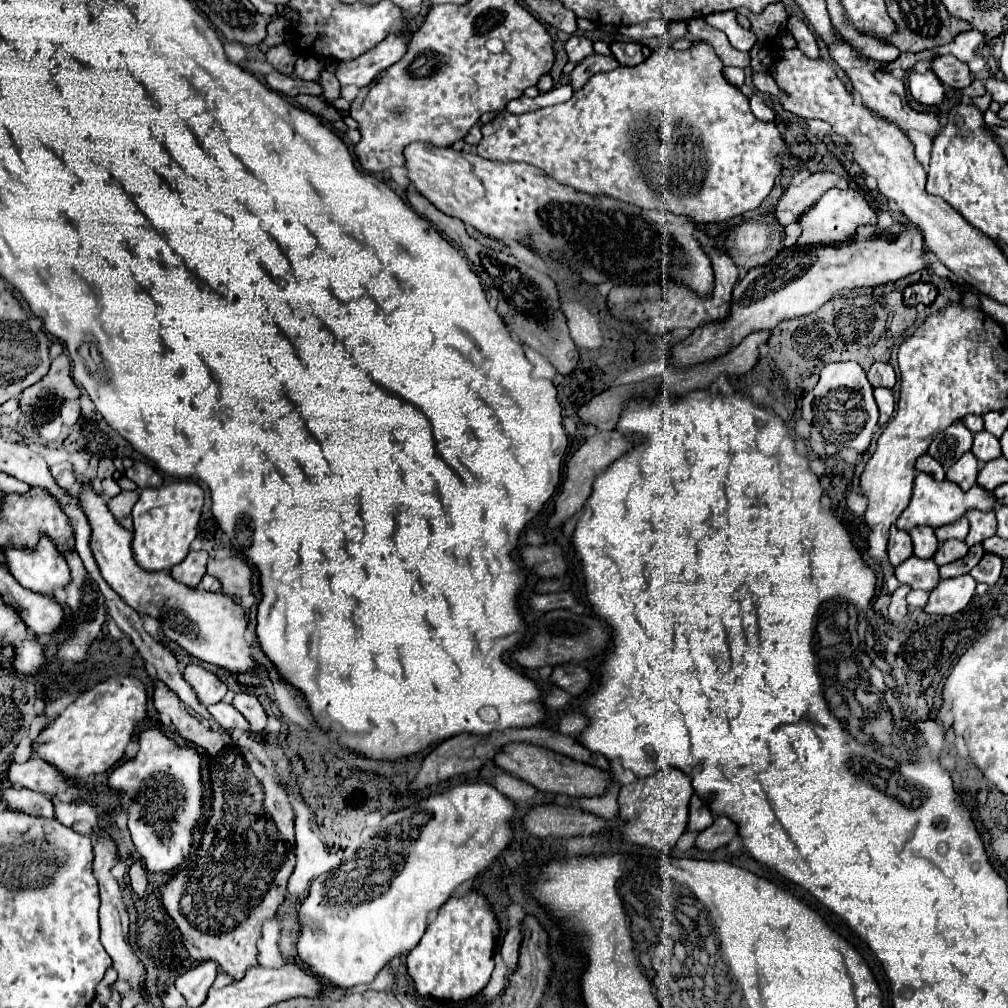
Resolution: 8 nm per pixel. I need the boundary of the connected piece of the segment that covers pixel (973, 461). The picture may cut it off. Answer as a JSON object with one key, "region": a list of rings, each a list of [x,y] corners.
{"region":[[[966,452],[956,464],[952,464],[946,472],[946,478],[956,482],[960,488],[970,488],[976,484],[978,476],[978,458],[972,452]]]}

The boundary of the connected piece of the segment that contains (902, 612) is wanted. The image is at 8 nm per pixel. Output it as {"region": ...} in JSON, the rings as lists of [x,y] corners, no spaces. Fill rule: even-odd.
{"region":[[[900,586],[892,594],[892,602],[888,606],[888,618],[890,622],[900,622],[906,616],[906,594],[910,592],[908,586]]]}

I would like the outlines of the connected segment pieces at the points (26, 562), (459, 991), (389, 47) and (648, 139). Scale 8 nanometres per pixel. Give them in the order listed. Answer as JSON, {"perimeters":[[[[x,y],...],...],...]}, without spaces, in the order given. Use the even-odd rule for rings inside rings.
{"perimeters":[[[[42,538],[36,552],[6,550],[12,576],[32,592],[54,598],[56,590],[64,590],[70,584],[70,570],[66,560],[56,552],[48,538]]],[[[466,894],[462,898],[450,898],[440,910],[434,922],[428,924],[420,944],[408,954],[408,974],[414,980],[416,994],[422,998],[438,998],[438,1000],[452,1000],[452,1002],[464,1002],[484,990],[484,986],[490,982],[490,974],[494,970],[494,948],[500,934],[500,926],[494,918],[494,912],[486,898],[480,894]]],[[[402,32],[402,36],[386,36],[386,40],[378,44],[378,48],[372,48],[370,52],[364,52],[354,60],[338,62],[336,78],[342,86],[370,84],[378,76],[378,72],[386,70],[406,54],[406,44],[410,42],[410,36],[412,34],[408,32]]],[[[694,42],[690,46],[690,50],[684,50],[684,52],[678,52],[672,46],[660,46],[660,48],[652,50],[652,56],[648,60],[644,60],[642,64],[636,64],[636,66],[630,66],[630,68],[628,66],[618,66],[612,72],[594,74],[586,82],[586,86],[580,92],[574,92],[574,96],[564,104],[540,108],[536,112],[526,112],[526,114],[520,114],[520,116],[502,112],[490,124],[482,126],[482,140],[478,144],[478,154],[488,158],[488,160],[498,160],[498,162],[526,162],[526,164],[532,164],[532,166],[544,170],[556,182],[566,184],[566,186],[570,186],[570,188],[574,188],[578,192],[608,194],[608,196],[614,196],[618,200],[636,204],[640,208],[686,214],[692,220],[698,220],[698,224],[706,224],[706,222],[730,220],[730,218],[734,218],[738,214],[744,214],[748,210],[754,210],[754,208],[758,208],[762,204],[762,200],[772,190],[776,176],[780,176],[780,170],[774,164],[774,154],[780,148],[782,148],[782,136],[780,136],[776,124],[774,122],[768,124],[768,122],[758,120],[750,110],[748,98],[736,86],[726,82],[726,78],[722,74],[722,62],[716,56],[714,48],[710,48],[710,44],[706,44],[706,42]]]]}

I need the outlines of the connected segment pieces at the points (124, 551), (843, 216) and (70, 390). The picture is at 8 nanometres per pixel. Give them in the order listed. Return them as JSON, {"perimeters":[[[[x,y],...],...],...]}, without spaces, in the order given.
{"perimeters":[[[[76,478],[76,482],[80,486],[78,500],[82,500],[82,508],[86,508],[86,516],[90,516],[90,526],[94,528],[90,538],[92,554],[98,562],[102,578],[120,594],[120,598],[136,612],[154,616],[158,620],[164,618],[166,606],[166,636],[178,642],[188,654],[196,656],[198,660],[212,662],[230,672],[254,672],[256,660],[244,636],[248,626],[244,610],[230,596],[224,596],[220,592],[212,594],[200,588],[178,584],[170,572],[144,572],[132,558],[132,532],[124,530],[122,524],[110,516],[106,498],[96,488],[92,488],[86,478]]],[[[830,188],[818,198],[814,208],[808,208],[798,218],[798,226],[802,228],[802,240],[806,240],[808,244],[828,246],[842,246],[848,240],[854,240],[854,232],[860,228],[860,224],[876,224],[876,210],[852,188]]],[[[62,354],[56,360],[52,360],[48,374],[40,382],[36,382],[20,394],[20,406],[26,414],[28,428],[38,430],[42,424],[52,420],[62,398],[74,400],[78,396],[80,388],[72,380],[70,360]]]]}

